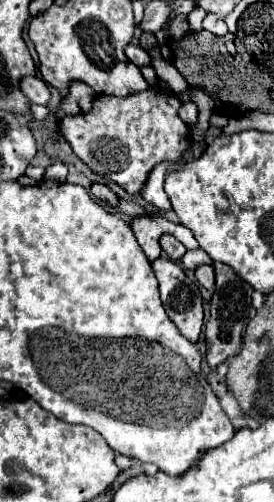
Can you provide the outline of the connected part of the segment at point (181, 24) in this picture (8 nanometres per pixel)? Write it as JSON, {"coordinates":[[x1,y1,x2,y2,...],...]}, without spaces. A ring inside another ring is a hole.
{"coordinates":[[186,16,172,18,172,22,168,26,168,36,172,40,182,40,186,34,188,34,188,20,186,20]]}

